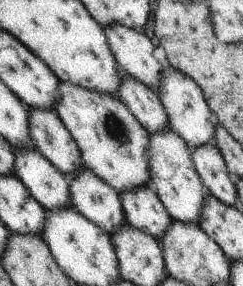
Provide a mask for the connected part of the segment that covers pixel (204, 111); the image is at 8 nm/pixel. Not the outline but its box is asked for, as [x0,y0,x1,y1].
[156,67,216,150]

